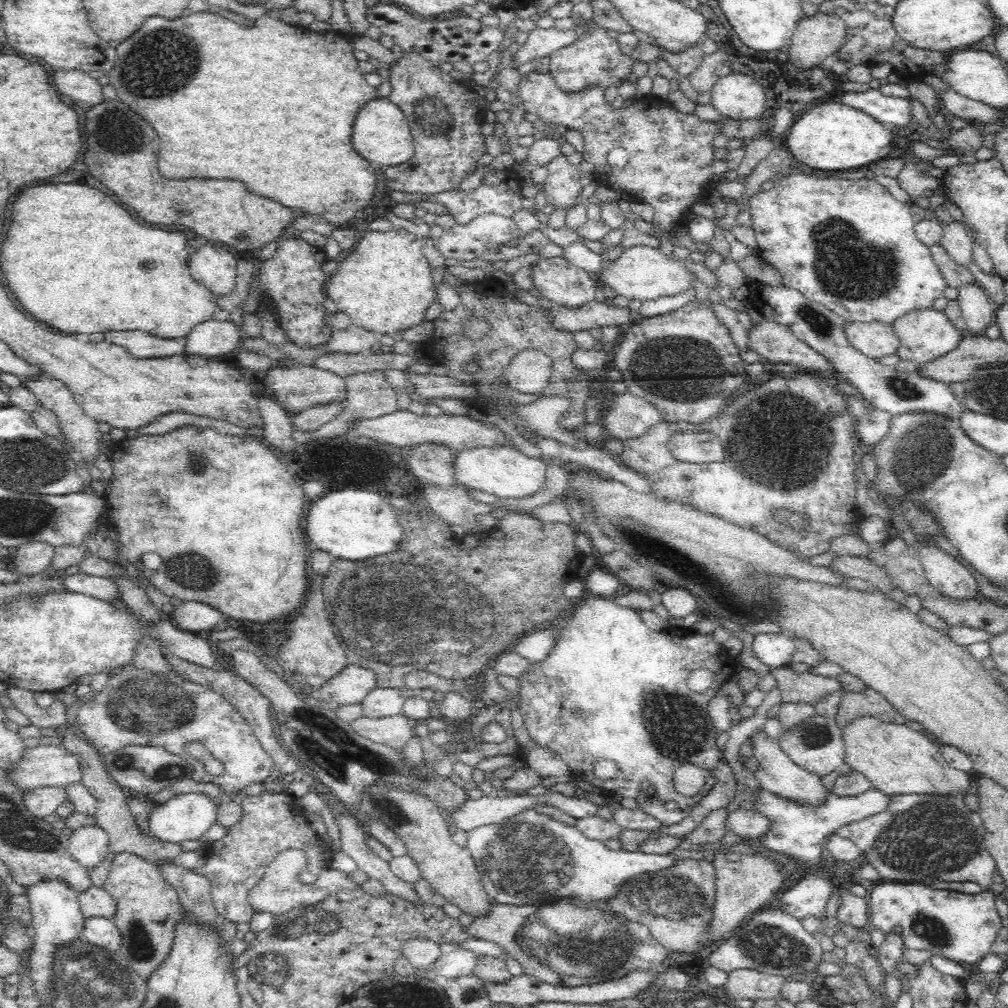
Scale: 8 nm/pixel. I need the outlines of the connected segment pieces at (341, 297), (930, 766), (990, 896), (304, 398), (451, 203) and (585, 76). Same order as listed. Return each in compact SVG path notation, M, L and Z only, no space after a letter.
M393 228L389 232L361 230L360 240L345 257L339 257L339 270L328 276L325 294L337 305L337 310L347 314L355 325L378 336L392 335L407 330L424 320L426 308L437 300L436 289L428 260L423 254L423 242L410 232Z
M859 717L852 720L842 729L844 742L843 763L852 768L852 771L864 775L874 789L886 794L967 794L970 790L969 773L956 770L943 758L941 745L930 740L923 732L914 731L904 724L894 722L884 723L874 717Z
M886 881L870 890L867 901L868 927L879 928L886 934L900 933L904 947L928 950L931 956L955 961L966 968L991 952L992 943L1002 928L994 893L986 890L969 894L953 889L934 889L930 884Z
M276 364L266 370L266 377L263 380L272 395L290 414L302 412L306 408L314 406L314 404L326 404L326 402L332 402L332 400L347 398L345 380L329 370L322 370L314 365Z
M491 163L484 165L476 164L476 168L477 167L484 168L485 175L480 185L472 191L465 191L457 187L452 190L444 190L444 192L439 192L439 194L424 195L392 190L389 191L389 200L397 204L428 200L431 203L444 205L450 215L452 215L461 226L466 226L466 224L470 224L470 222L474 221L474 218L486 214L494 214L512 219L519 211L524 210L522 206L524 197L521 192L522 177L520 177L513 167L497 170L491 166Z
M592 18L575 23L576 25L582 27L582 34L568 46L555 50L549 56L549 66L546 68L562 90L582 90L590 84L618 86L633 78L631 68L634 59L620 51L618 41L608 35L608 30L597 25Z

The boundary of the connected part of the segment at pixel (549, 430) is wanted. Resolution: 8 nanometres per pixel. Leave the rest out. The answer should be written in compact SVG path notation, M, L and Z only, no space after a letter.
M540 397L532 404L516 405L515 411L541 436L553 438L562 444L570 444L572 448L586 448L586 441L574 439L571 429L564 429L562 425L558 425L558 418L570 407L571 402L567 398Z

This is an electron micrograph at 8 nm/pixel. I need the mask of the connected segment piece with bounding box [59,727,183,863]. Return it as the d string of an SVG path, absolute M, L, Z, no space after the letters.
M65 727L59 729L64 733L62 735L62 746L71 754L77 757L81 769L81 783L88 788L93 797L96 799L96 821L98 827L102 828L109 837L109 852L118 854L120 852L131 852L140 858L146 859L148 862L166 862L166 860L174 860L178 854L182 854L181 843L164 842L155 837L149 838L141 834L140 828L136 825L130 809L126 804L128 793L123 789L105 770L102 757L93 748L93 746L82 736L82 734L74 734Z

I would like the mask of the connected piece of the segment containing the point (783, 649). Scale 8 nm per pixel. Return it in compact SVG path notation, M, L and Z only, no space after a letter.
M782 632L760 633L754 637L753 652L771 668L788 665L795 651L795 640Z

